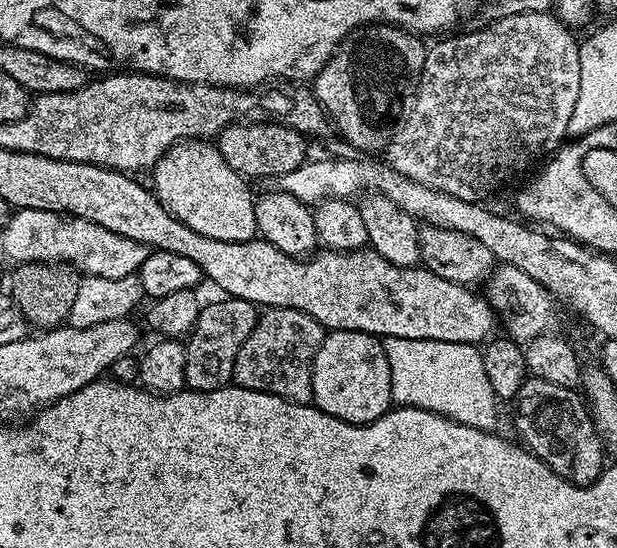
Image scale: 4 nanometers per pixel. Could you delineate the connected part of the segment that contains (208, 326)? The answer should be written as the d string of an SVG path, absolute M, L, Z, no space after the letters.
M219 298L212 304L198 309L199 317L195 327L186 337L187 353L185 354L185 385L193 392L212 392L228 387L234 381L233 366L245 338L253 334L255 324L261 315L260 309L248 300Z

